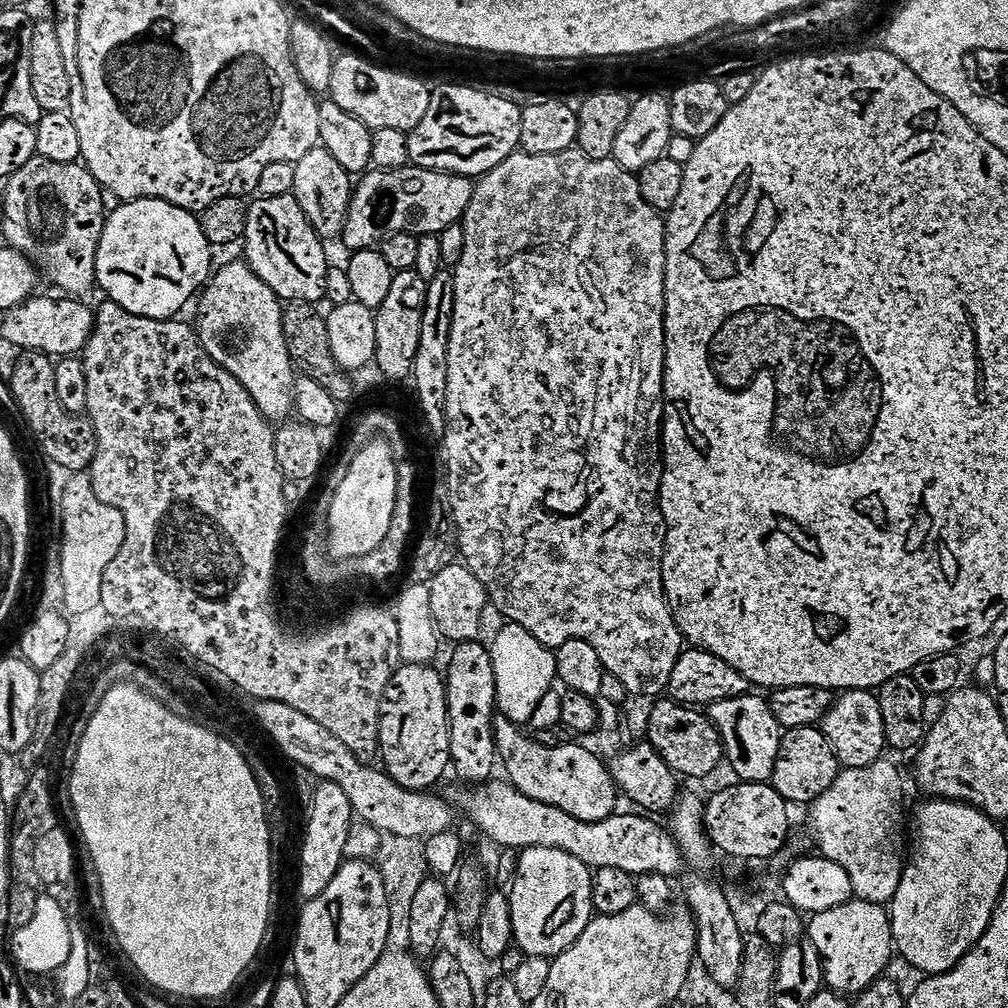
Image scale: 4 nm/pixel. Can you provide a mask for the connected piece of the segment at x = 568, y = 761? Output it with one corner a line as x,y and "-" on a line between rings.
529,737
522,742
513,759
505,761
512,768
509,783
543,804
564,810
584,823
600,823
610,819
617,811
616,792
618,784
610,768
603,764
594,753
580,744
560,744
557,748
540,748

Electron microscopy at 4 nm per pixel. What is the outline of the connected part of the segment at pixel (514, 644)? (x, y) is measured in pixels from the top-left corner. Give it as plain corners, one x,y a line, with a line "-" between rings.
513,620
493,638
488,649
494,666
494,678
500,680
496,694
499,715
517,726
527,725
538,702
542,702
547,692
553,691
557,679
555,651
538,642
538,638

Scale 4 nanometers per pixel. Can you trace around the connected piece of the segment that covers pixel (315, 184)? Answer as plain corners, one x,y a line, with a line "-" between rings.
313,150
310,154
299,157
295,166
292,192
322,242
328,267
348,271
353,249
349,248
344,240
344,227
348,221
348,208
352,204
353,177
325,150
320,154

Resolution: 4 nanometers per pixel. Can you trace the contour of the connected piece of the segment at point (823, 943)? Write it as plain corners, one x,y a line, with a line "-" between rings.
854,898
842,906
834,906
825,912
817,912
807,921
806,936
810,938
811,947
818,950
824,962
824,982
837,994
859,994
867,990
876,980
885,975
885,968
894,956
892,922
890,912
885,905
875,904
869,900

